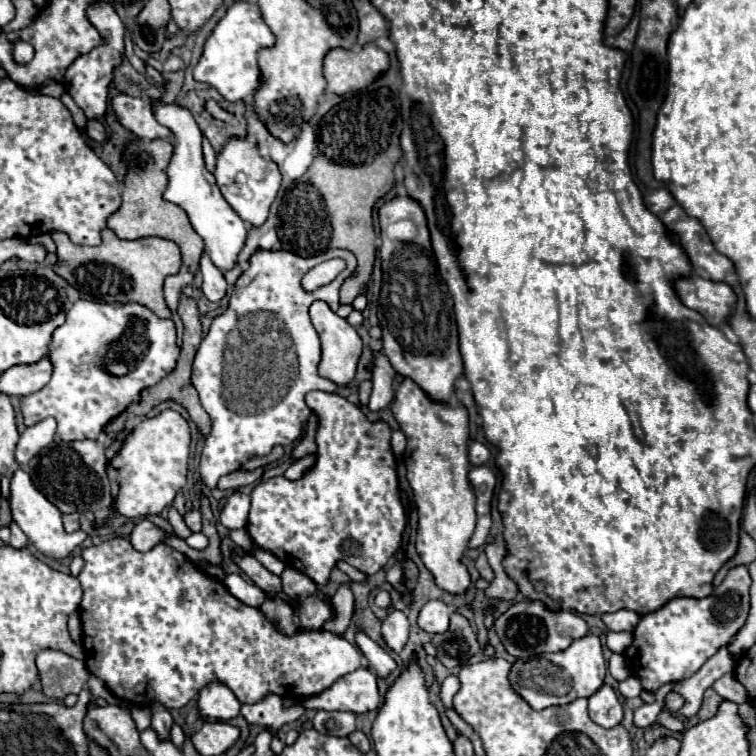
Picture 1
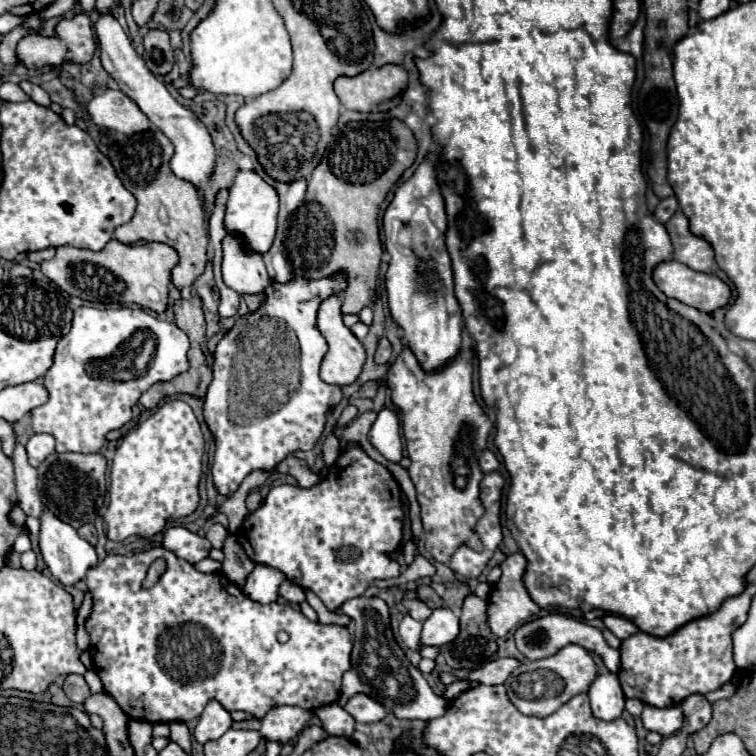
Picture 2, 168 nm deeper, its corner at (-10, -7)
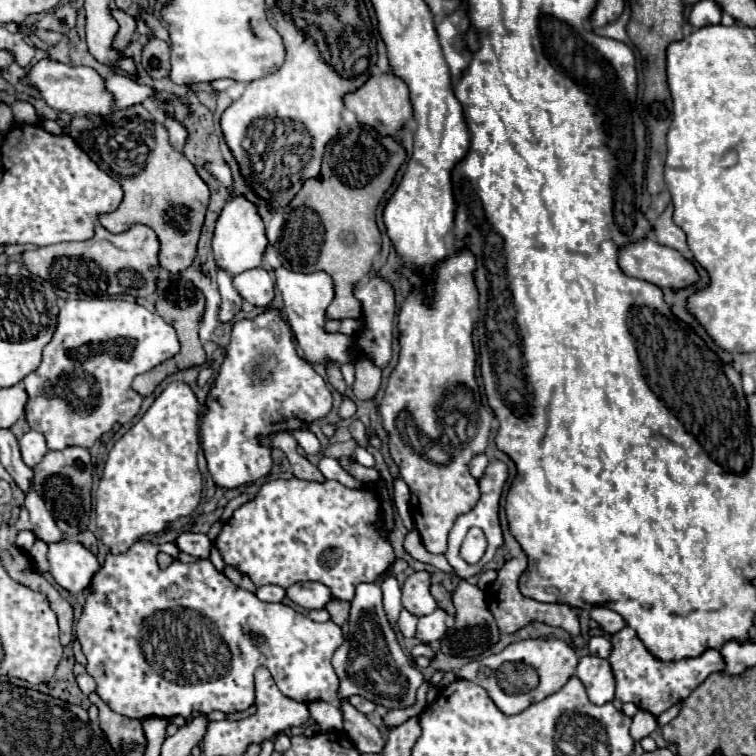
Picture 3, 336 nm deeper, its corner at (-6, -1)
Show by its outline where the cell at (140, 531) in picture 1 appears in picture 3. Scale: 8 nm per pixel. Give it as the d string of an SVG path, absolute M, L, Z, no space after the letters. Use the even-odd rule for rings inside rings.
M183 532L177 538L177 546L181 552L197 556L197 558L209 558L209 548L211 540L205 534L195 534L195 532Z

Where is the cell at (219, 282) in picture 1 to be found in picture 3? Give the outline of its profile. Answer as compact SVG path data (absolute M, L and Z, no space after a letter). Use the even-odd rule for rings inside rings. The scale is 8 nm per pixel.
M217 268L217 284L219 284L219 292L221 292L221 312L219 312L219 320L221 322L231 322L233 316L241 310L243 298L233 288L231 274L227 274L227 270L223 270L223 268Z

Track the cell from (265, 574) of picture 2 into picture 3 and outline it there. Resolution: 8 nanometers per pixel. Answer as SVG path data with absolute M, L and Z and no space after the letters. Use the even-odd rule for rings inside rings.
M259 586L255 596L263 602L281 602L285 598L285 590L281 586Z

